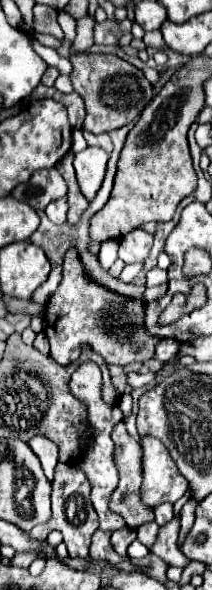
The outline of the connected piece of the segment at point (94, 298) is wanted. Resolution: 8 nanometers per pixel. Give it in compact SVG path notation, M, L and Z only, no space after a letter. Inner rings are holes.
M70 249L70 253L66 253L66 261L62 267L62 283L50 297L44 313L44 333L50 341L50 357L60 365L70 365L74 359L80 357L82 345L88 345L94 353L102 355L108 365L124 367L132 361L144 363L152 359L154 347L160 339L150 337L150 333L142 329L142 309L148 301L160 299L166 293L166 287L168 285L148 287L140 303L124 299L88 281L76 251ZM50 319L54 323L50 323Z

